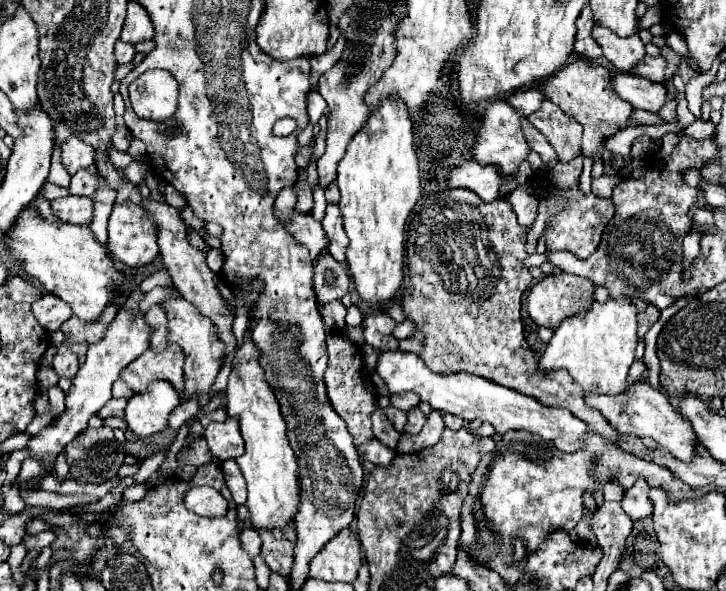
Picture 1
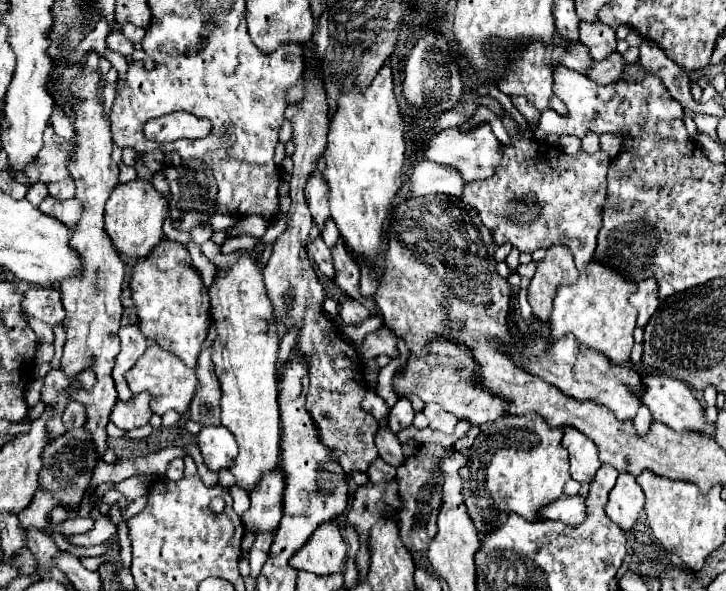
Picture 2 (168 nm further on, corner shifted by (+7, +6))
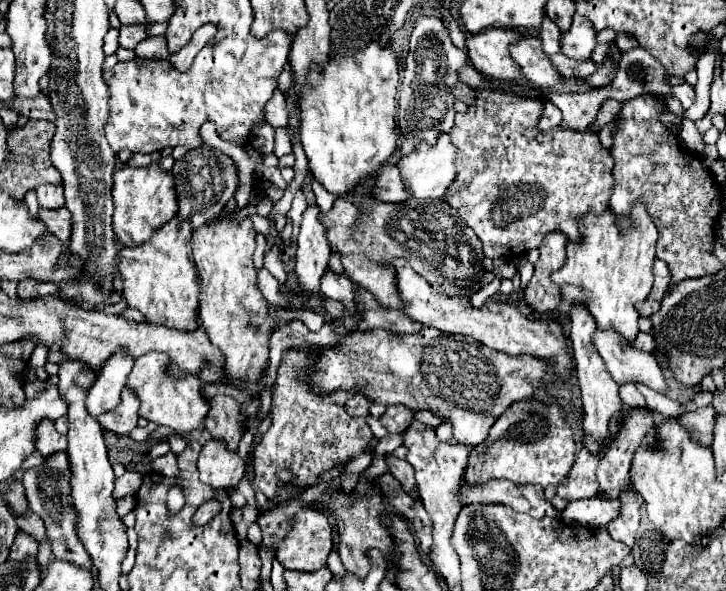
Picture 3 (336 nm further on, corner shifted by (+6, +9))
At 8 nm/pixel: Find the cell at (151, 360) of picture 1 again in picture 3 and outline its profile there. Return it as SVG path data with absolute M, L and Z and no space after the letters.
M158 351L136 359L132 373L128 375L126 387L132 389L142 403L138 411L140 417L156 425L170 427L178 435L198 429L210 411L210 405L202 399L202 395L198 395L198 387L202 387L202 383L198 383L198 379L170 379L166 375L166 355L158 355Z

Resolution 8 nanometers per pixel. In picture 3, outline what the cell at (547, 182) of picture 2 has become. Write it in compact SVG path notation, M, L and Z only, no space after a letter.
M476 91L474 105L464 115L456 115L454 127L450 129L450 141L456 145L456 179L444 195L444 201L458 211L458 217L466 227L472 227L482 241L486 257L514 257L536 249L550 229L560 229L568 239L578 239L578 219L586 213L602 213L608 207L614 177L614 159L608 149L600 145L594 125L584 131L572 129L550 129L540 131L538 121L542 117L544 101L540 97L518 99L498 91Z

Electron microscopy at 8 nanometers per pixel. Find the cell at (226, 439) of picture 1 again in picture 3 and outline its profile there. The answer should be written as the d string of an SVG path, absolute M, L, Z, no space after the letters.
M210 439L200 451L198 473L202 483L230 493L238 489L244 477L244 461L234 451L226 451L216 439Z

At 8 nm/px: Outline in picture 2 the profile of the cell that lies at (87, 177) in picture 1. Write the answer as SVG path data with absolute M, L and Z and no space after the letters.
M67 178L67 180L61 180L61 182L53 182L49 184L49 194L59 198L59 200L69 200L75 196L75 182L73 178Z

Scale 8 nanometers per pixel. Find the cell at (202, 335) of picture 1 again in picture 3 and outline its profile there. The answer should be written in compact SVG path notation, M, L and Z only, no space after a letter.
M172 217L146 243L118 251L118 271L124 279L122 295L130 307L146 315L146 321L182 331L198 327L198 273L190 261L190 239L190 221Z

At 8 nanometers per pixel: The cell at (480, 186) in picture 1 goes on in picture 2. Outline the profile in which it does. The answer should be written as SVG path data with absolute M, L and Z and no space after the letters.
M419 162L413 166L409 176L411 196L429 196L429 194L449 194L461 196L465 188L465 180L457 170L437 162Z

